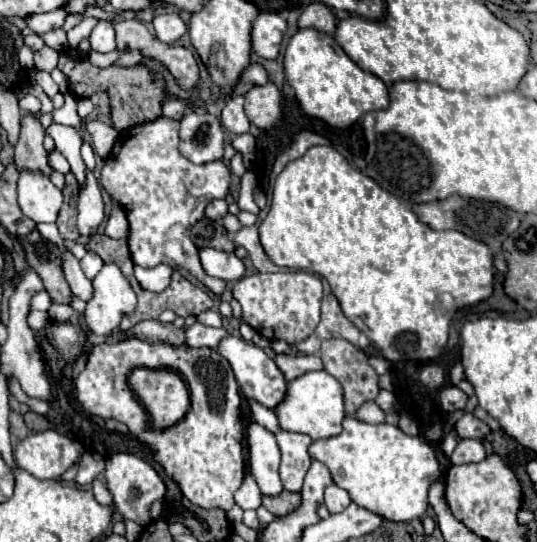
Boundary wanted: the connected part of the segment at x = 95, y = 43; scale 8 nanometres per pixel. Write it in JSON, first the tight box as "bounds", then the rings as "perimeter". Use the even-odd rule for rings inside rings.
{"bounds":[90,20,116,52],"perimeter":[[[100,20],[94,26],[92,34],[90,34],[90,44],[92,44],[92,50],[96,50],[96,52],[112,52],[112,50],[116,50],[114,26],[110,22]]]}

